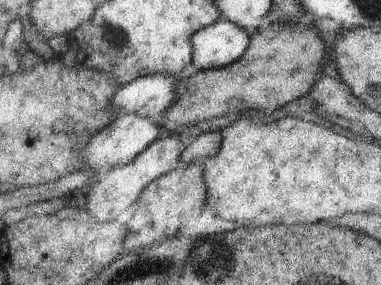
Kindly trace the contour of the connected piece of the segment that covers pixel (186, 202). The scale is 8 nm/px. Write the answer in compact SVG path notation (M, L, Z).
M202 162L186 165L182 170L175 170L151 182L143 190L140 201L123 220L129 230L124 241L126 252L138 251L174 237L190 218L196 218L204 212L206 204L207 190Z

